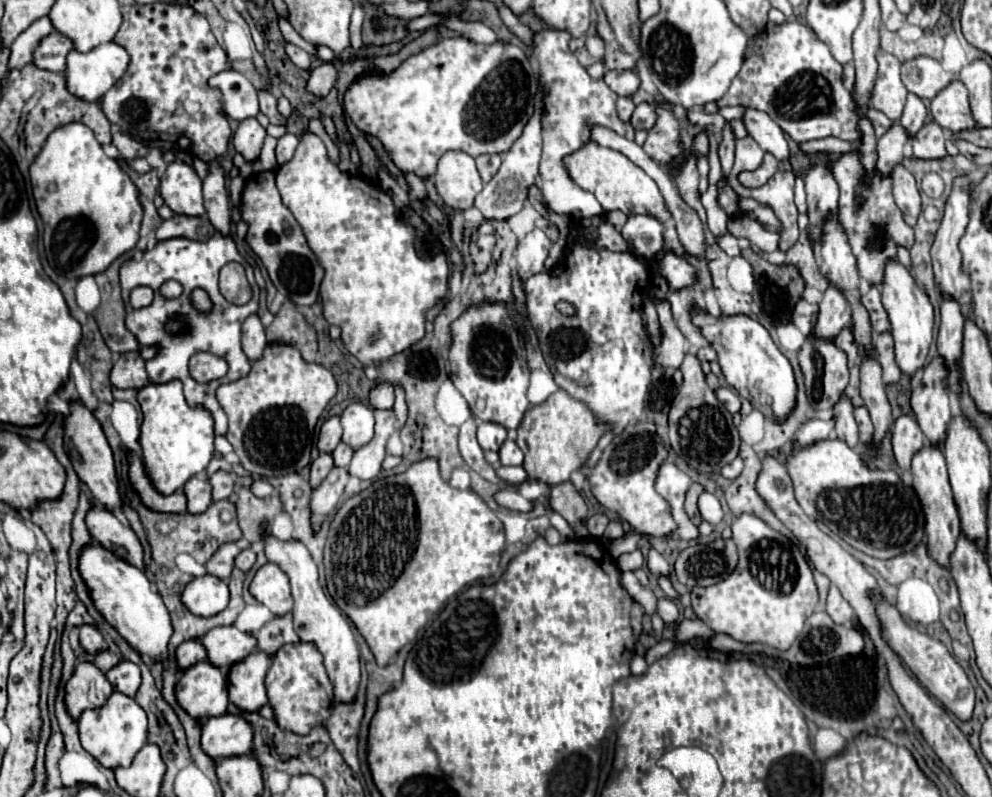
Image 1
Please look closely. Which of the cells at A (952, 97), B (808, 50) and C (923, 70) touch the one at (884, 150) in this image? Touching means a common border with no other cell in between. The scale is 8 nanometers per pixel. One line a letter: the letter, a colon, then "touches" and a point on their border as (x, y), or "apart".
A: apart
B: touches (886, 130)
C: apart

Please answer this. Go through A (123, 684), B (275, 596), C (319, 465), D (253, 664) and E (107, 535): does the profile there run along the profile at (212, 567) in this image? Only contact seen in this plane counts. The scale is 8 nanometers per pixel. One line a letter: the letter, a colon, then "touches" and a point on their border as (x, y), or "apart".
A: apart
B: apart
C: apart
D: apart
E: apart

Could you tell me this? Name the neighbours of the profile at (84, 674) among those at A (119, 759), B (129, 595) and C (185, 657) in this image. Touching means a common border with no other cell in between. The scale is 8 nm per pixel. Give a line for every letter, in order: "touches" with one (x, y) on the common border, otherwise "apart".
A: touches (97, 707)
B: apart
C: apart

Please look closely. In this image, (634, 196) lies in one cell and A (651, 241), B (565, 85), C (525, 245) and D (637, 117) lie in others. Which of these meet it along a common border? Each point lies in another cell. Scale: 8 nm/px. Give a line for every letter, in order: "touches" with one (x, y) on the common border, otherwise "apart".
A: touches (649, 214)
B: touches (573, 179)
C: apart
D: apart

